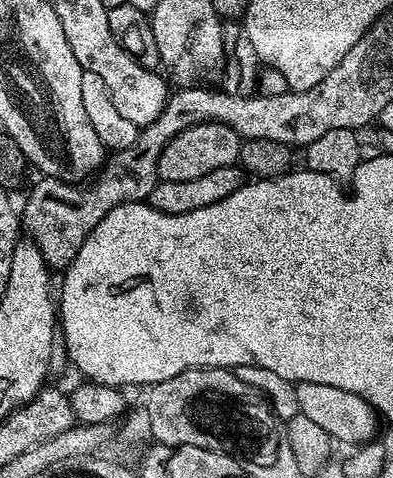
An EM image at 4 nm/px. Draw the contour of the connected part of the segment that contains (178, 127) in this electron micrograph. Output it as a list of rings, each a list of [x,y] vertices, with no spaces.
[[[359,40],[315,88],[301,93],[286,92],[279,96],[243,97],[238,92],[228,94],[225,90],[204,90],[206,87],[201,84],[178,89],[176,92],[170,93],[169,100],[165,103],[165,108],[157,119],[138,129],[135,144],[131,144],[131,148],[116,151],[108,159],[96,177],[98,180],[94,186],[80,190],[83,188],[77,184],[61,182],[59,179],[44,176],[38,177],[38,182],[34,184],[33,191],[30,192],[29,199],[25,202],[25,211],[22,209],[19,214],[24,233],[25,230],[29,233],[26,235],[37,246],[46,266],[68,268],[75,260],[79,248],[83,248],[87,236],[93,233],[95,224],[99,224],[103,220],[103,216],[107,216],[107,212],[111,212],[111,208],[122,206],[128,202],[144,202],[148,199],[149,193],[157,187],[159,181],[157,176],[159,156],[163,156],[163,148],[167,148],[169,141],[179,132],[204,122],[214,122],[230,126],[243,140],[250,138],[275,140],[292,148],[304,148],[310,146],[315,140],[319,140],[324,133],[333,131],[335,128],[345,127],[352,130],[367,125],[371,120],[370,96],[373,96],[376,78],[373,51]]]

